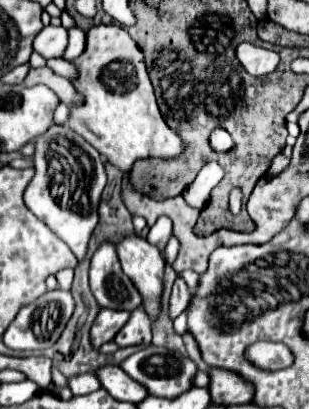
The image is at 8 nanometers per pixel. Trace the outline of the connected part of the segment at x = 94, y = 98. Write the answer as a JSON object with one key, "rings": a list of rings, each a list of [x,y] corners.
{"rings":[[[93,25],[85,35],[85,53],[71,61],[77,69],[71,83],[83,95],[83,103],[69,109],[69,127],[121,171],[129,171],[139,159],[177,157],[183,143],[159,113],[145,59],[135,41],[117,25]]]}

